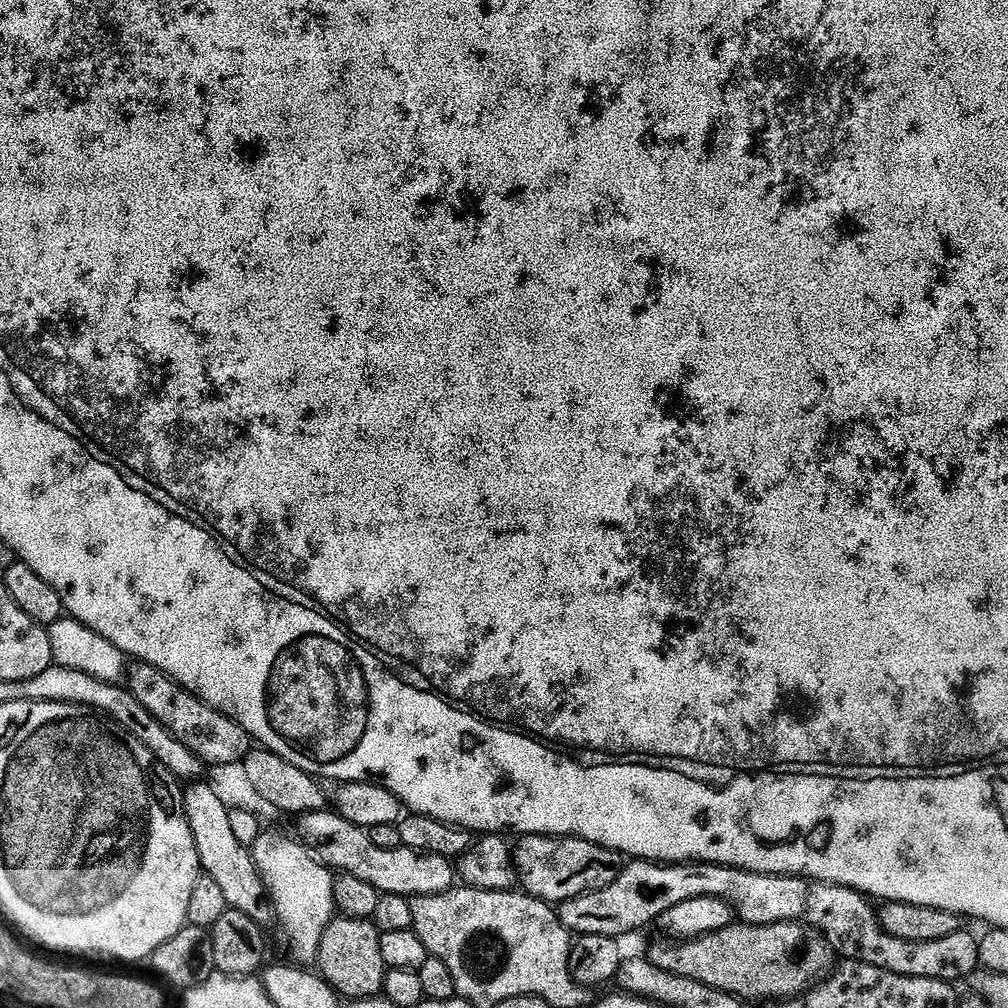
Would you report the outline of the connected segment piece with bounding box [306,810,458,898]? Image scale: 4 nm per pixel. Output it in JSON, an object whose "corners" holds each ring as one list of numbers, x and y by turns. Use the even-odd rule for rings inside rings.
{"corners":[[332,810,307,813,306,820,308,820,307,847,314,850,314,855,321,864,337,873,362,878,362,882,370,882,370,886,374,886,381,894,409,898,433,896,449,892,457,883,457,869,447,856,416,852,406,847,398,850,381,850,380,847,374,846,374,842,370,842,365,829,352,824]]}

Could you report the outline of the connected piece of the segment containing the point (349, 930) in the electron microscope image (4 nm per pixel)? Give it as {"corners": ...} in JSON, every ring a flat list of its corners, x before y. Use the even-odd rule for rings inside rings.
{"corners":[[333,919,329,924,318,957,319,971,328,985,341,997,355,1002,379,997,384,991,385,977,390,969,382,958,382,933,372,920]]}

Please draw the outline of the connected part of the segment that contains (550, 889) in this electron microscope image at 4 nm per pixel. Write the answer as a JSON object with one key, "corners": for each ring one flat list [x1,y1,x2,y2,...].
{"corners":[[526,836,514,848,514,863,518,884,527,895,553,906,566,900,579,900,589,892,610,886,626,867,620,853,585,840,555,836]]}

